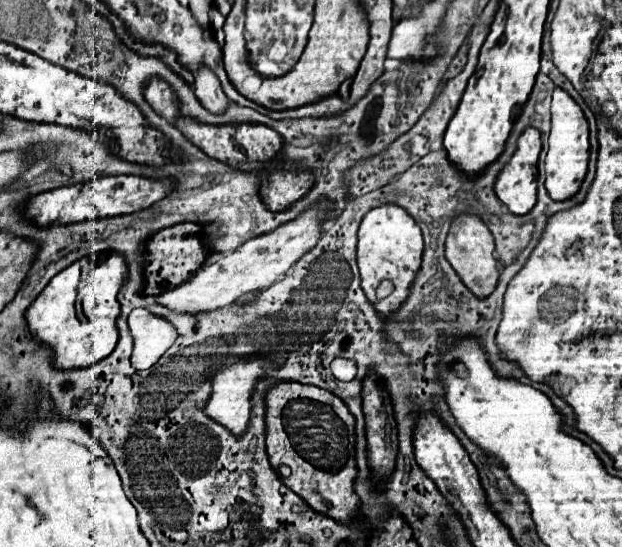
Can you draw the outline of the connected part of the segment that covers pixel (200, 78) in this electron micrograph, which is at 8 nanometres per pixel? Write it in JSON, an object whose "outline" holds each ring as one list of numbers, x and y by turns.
{"outline":[[200,66,196,70,194,94,204,104,204,108,208,108,210,112,224,112,228,106,228,98,222,92,220,80,214,74,214,70,210,70,208,66]]}

